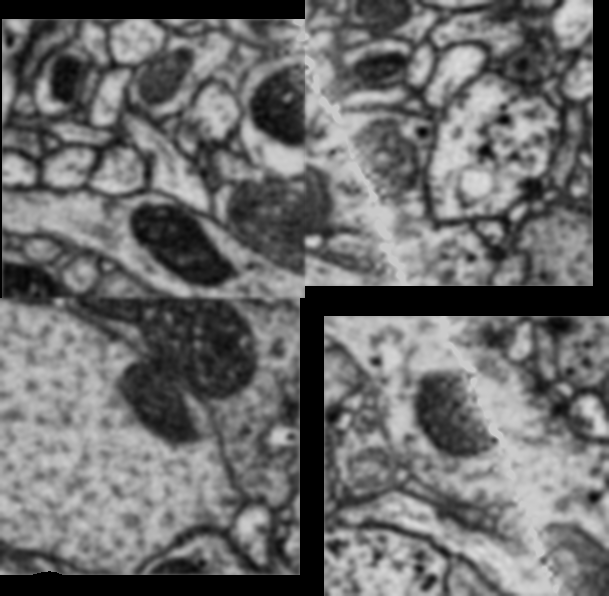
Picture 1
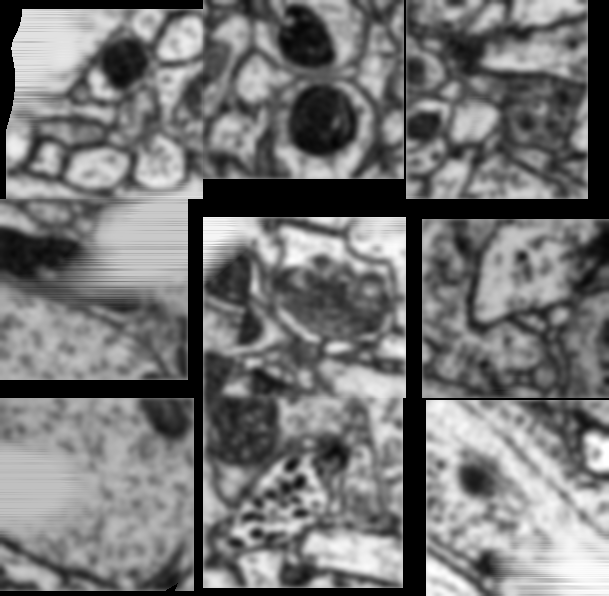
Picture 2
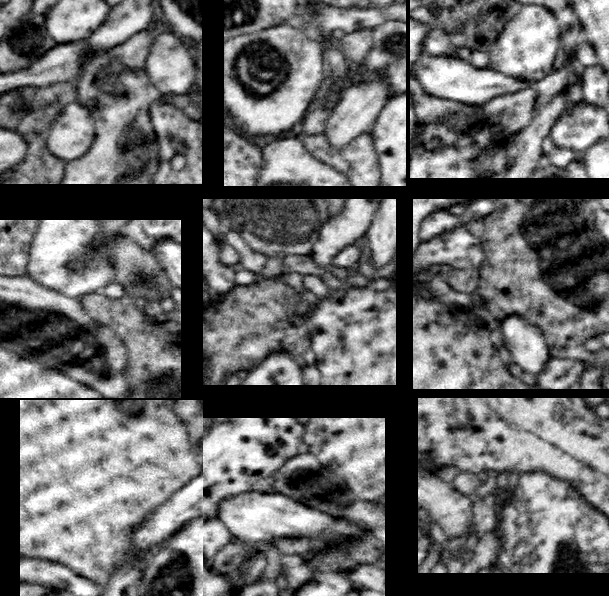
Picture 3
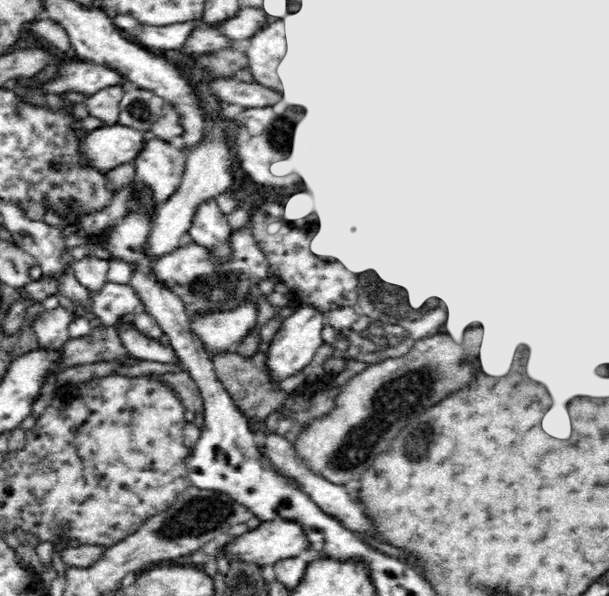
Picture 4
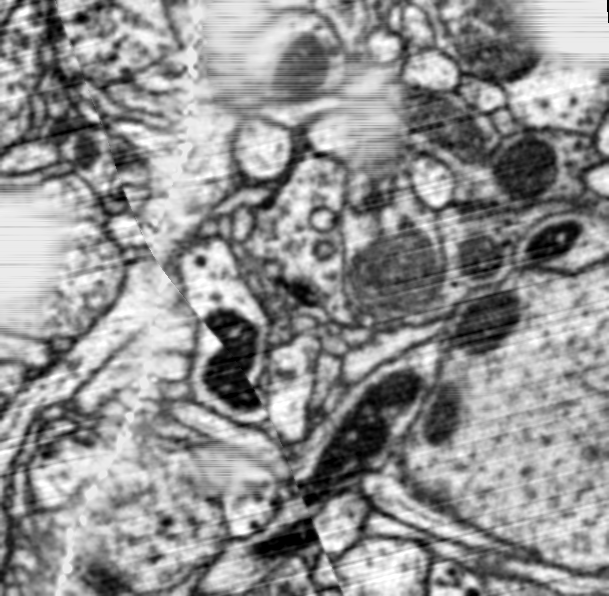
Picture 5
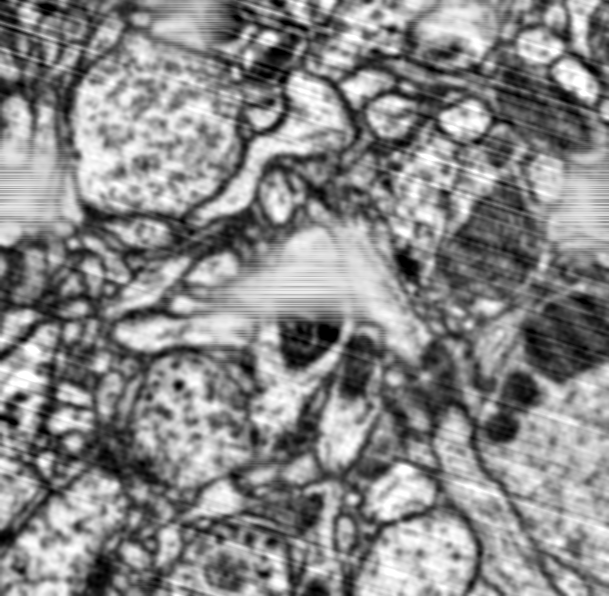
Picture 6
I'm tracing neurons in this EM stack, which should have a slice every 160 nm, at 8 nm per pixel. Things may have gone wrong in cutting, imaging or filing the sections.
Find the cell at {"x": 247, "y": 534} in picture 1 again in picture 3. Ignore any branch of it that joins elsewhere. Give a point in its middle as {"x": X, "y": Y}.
{"x": 209, "y": 537}

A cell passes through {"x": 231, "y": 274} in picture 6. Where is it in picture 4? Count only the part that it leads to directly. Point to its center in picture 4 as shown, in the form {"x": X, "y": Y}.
{"x": 193, "y": 272}

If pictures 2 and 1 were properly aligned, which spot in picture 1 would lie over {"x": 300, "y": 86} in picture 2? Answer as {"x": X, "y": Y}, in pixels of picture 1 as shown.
{"x": 259, "y": 66}

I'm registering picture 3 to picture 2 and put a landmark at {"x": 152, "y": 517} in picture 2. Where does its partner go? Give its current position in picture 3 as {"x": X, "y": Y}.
{"x": 139, "y": 521}

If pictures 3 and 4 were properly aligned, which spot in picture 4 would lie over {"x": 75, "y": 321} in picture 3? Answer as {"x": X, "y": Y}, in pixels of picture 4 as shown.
{"x": 420, "y": 356}

